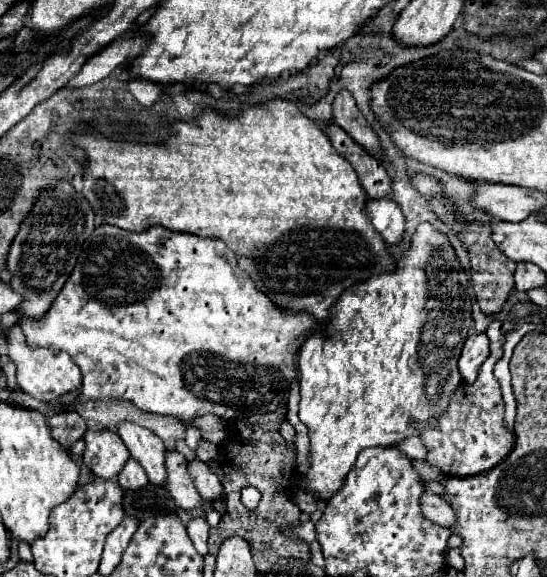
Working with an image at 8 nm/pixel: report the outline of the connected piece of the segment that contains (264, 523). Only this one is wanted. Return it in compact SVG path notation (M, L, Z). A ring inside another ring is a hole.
M231 441L219 447L221 461L211 461L209 467L217 473L225 487L227 513L221 517L217 529L209 531L209 553L217 555L219 545L229 537L241 537L249 543L253 555L297 557L309 561L309 545L303 541L291 541L279 533L279 527L287 523L299 523L299 507L291 503L291 475L295 473L295 451L287 445L231 445ZM229 459L229 461L227 461ZM253 485L261 491L261 501L255 511L249 511L241 503L241 489Z

